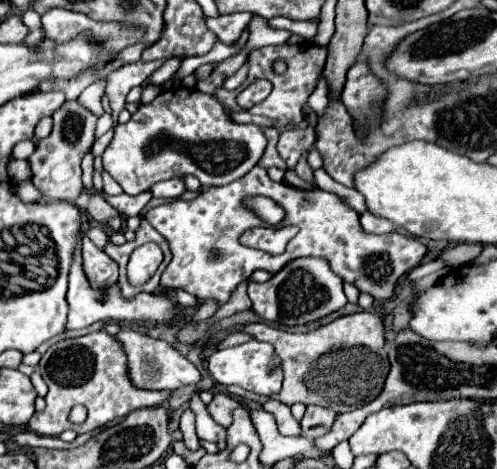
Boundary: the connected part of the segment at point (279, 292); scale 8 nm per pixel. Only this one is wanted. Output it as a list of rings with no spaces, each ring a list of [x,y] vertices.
[[[299,257],[297,261],[289,261],[289,265],[285,265],[279,273],[273,275],[273,279],[265,283],[249,280],[248,295],[253,301],[253,311],[261,319],[287,327],[319,321],[347,305],[341,277],[337,277],[331,265],[321,257]]]

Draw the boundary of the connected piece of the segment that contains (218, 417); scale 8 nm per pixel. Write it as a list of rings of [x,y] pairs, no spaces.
[[[215,393],[215,397],[213,397],[213,401],[209,403],[209,413],[211,413],[211,417],[219,423],[219,425],[231,425],[231,411],[235,409],[235,407],[239,407],[241,403],[235,399],[235,397],[231,397],[231,395],[225,395],[225,393]]]

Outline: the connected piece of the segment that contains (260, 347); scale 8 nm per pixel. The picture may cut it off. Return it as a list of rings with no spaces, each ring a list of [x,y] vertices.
[[[243,343],[243,345],[215,351],[214,356],[208,359],[208,371],[221,385],[239,385],[247,391],[261,393],[261,395],[277,393],[281,389],[281,379],[283,379],[279,357],[275,355],[269,343]]]

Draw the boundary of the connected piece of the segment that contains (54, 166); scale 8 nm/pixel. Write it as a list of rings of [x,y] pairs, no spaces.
[[[65,101],[61,109],[53,113],[53,131],[49,137],[37,141],[35,153],[27,159],[31,165],[31,181],[41,191],[41,199],[37,203],[59,203],[59,201],[75,201],[81,191],[81,159],[91,149],[95,141],[95,125],[97,115],[89,113],[79,101]]]

